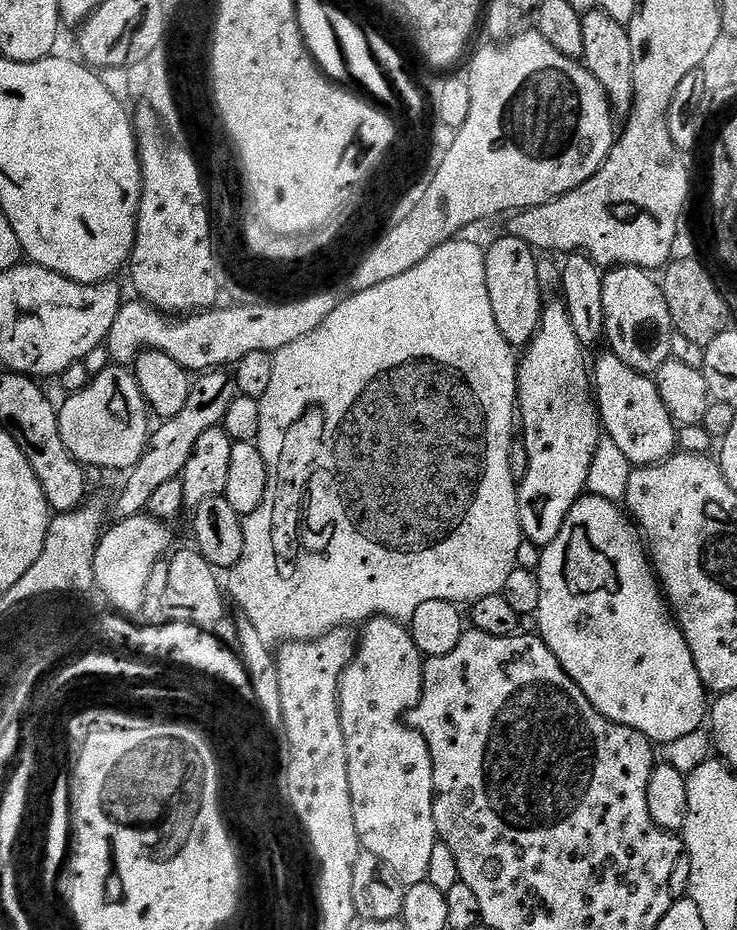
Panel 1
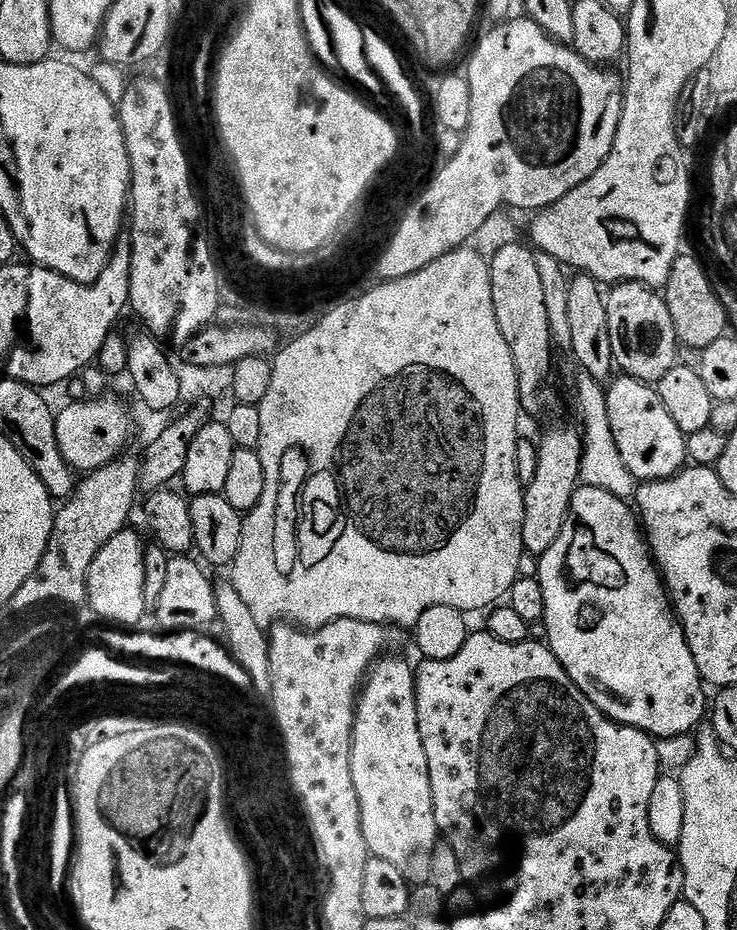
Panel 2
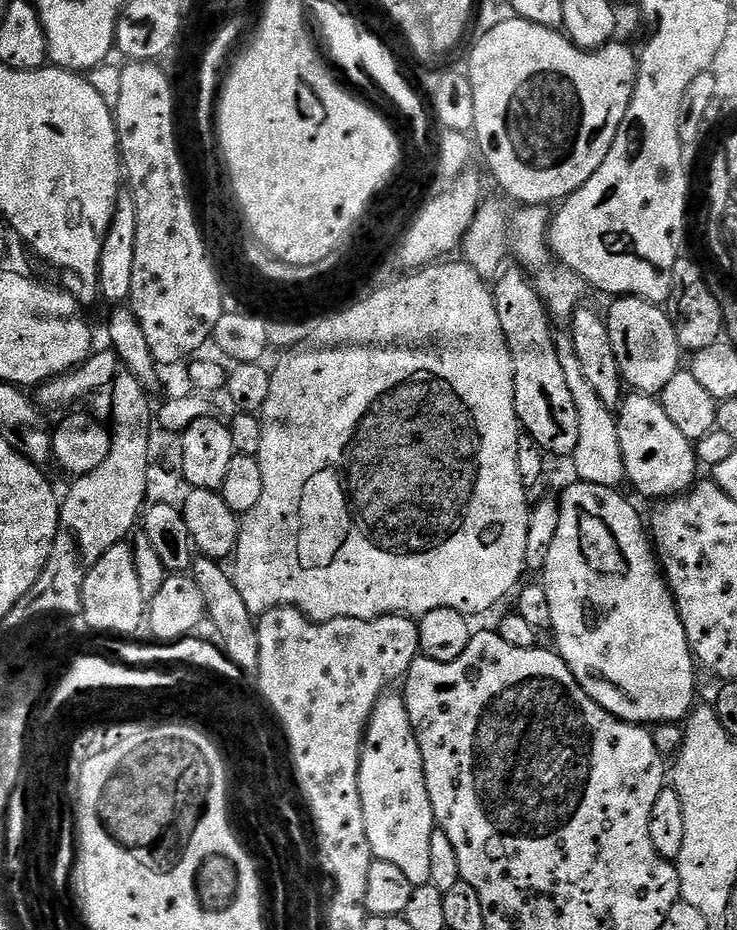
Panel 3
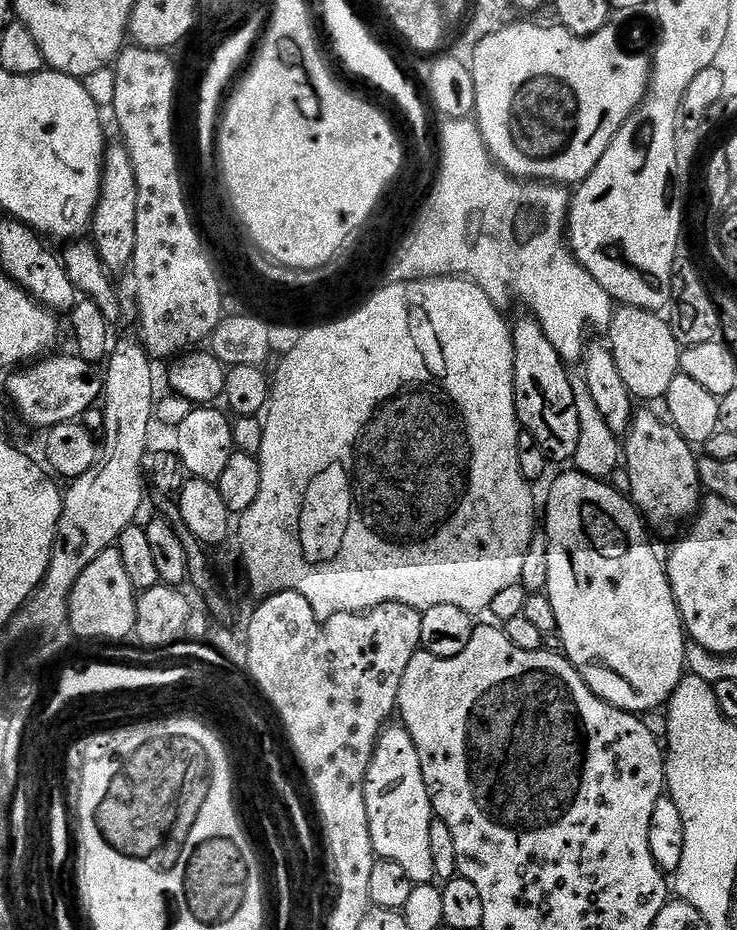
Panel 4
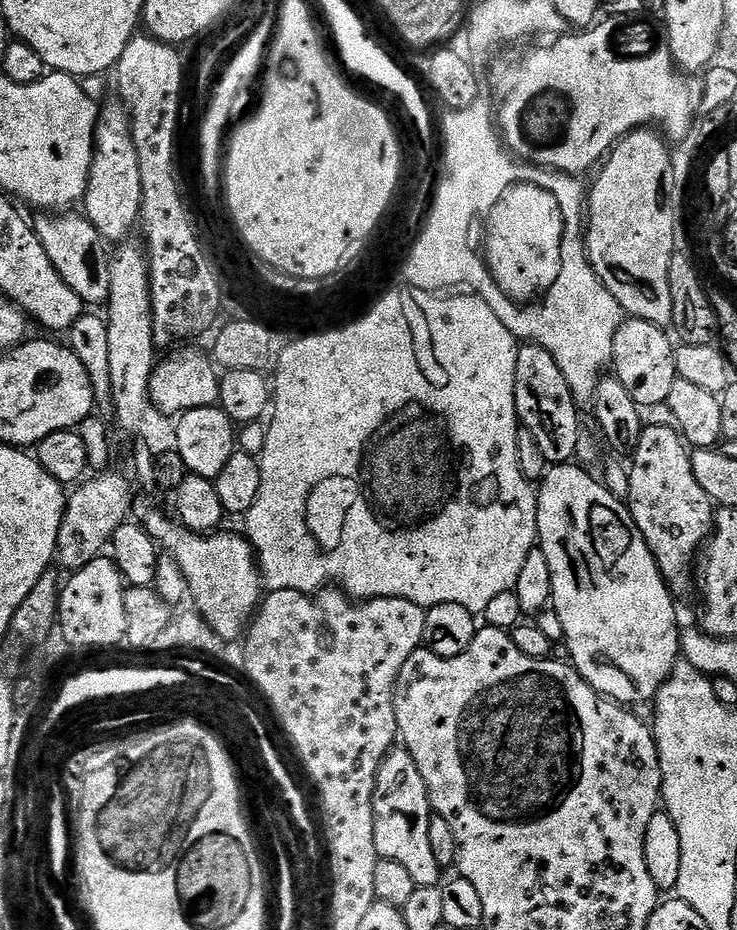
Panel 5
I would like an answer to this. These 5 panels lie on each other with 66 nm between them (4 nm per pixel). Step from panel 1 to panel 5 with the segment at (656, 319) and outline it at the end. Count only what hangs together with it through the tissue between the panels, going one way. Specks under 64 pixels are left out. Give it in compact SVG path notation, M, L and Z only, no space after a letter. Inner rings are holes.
M625 319L620 329L614 334L614 346L612 347L611 367L614 376L626 388L630 398L640 410L656 408L667 405L670 398L670 389L676 381L676 367L674 366L674 354L676 348L673 341L668 341L669 333L665 329L657 327L645 320Z

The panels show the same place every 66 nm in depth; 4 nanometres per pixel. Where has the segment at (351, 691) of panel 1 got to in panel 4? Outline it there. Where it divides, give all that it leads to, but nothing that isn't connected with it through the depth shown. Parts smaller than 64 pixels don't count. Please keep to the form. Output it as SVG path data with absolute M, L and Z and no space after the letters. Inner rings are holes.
M391 727L381 731L366 770L364 793L366 814L370 818L370 838L379 859L398 862L413 885L430 884L436 880L434 858L430 855L430 826L434 819L430 794L422 778L418 752L407 728Z

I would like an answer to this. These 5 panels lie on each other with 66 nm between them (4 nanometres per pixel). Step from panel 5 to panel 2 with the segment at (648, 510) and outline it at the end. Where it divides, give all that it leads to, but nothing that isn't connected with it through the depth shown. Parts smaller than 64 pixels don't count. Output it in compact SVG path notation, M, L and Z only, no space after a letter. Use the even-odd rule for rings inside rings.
M620 374L607 385L605 398L618 451L636 482L665 480L675 476L689 463L686 450L688 437L682 430L678 430L678 422L670 418L666 405L662 403L662 398L653 385L633 376Z

